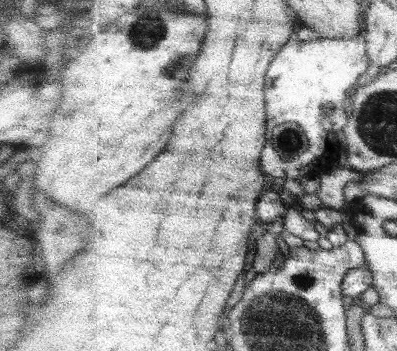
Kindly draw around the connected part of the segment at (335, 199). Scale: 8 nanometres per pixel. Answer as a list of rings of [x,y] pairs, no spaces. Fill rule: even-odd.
[[[337,166],[335,169],[321,174],[320,186],[316,191],[318,198],[322,201],[322,206],[328,209],[334,208],[349,212],[348,200],[346,199],[346,188],[354,182],[362,182],[364,173],[351,169],[349,166]]]

